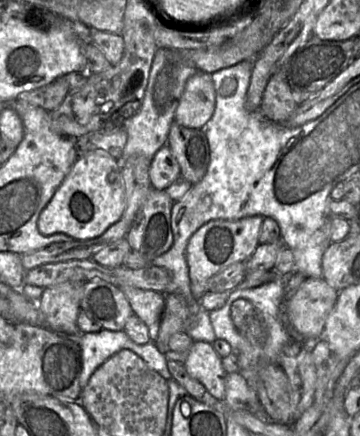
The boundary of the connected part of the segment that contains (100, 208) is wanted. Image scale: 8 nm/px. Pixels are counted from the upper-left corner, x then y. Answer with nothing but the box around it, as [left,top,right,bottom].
[38,150,125,240]

